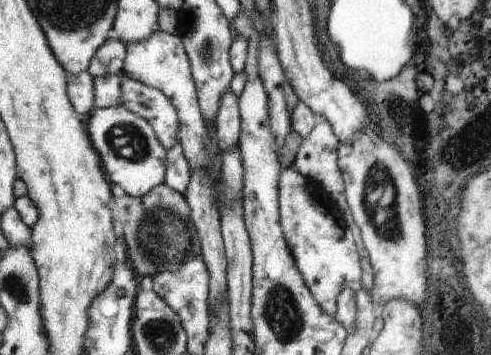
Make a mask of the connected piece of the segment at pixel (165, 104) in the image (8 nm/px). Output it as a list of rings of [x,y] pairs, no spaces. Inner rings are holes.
[[[124,71],[118,75],[122,79],[122,105],[150,123],[166,151],[172,149],[179,141],[179,119],[174,104],[160,90],[130,79]]]

